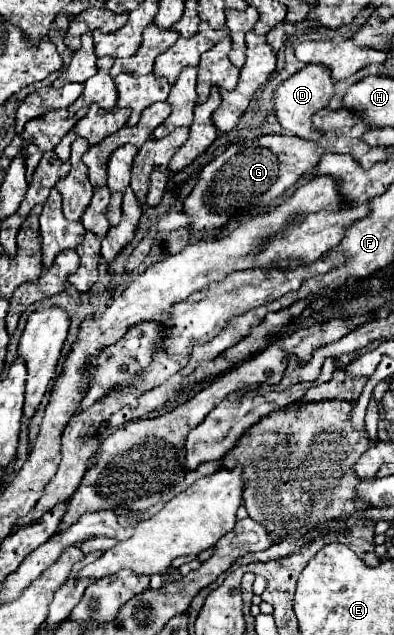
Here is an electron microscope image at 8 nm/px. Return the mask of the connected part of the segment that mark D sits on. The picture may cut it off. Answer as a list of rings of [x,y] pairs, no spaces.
[[[309,63],[301,71],[291,75],[287,81],[283,81],[277,87],[275,95],[273,95],[273,107],[275,107],[277,119],[279,119],[281,127],[285,129],[285,133],[287,135],[297,135],[301,139],[315,139],[315,137],[319,137],[317,131],[313,129],[311,117],[317,111],[321,111],[331,101],[333,95],[335,95],[335,87],[333,87],[331,73],[329,73],[327,67],[321,67],[321,65]]]

